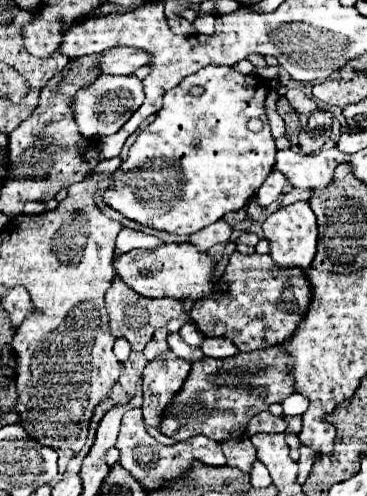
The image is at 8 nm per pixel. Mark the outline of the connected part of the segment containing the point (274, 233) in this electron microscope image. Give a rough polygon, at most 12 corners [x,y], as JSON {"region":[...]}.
{"region":[[305,201],[269,215],[263,237],[281,267],[307,269],[317,219]]}

